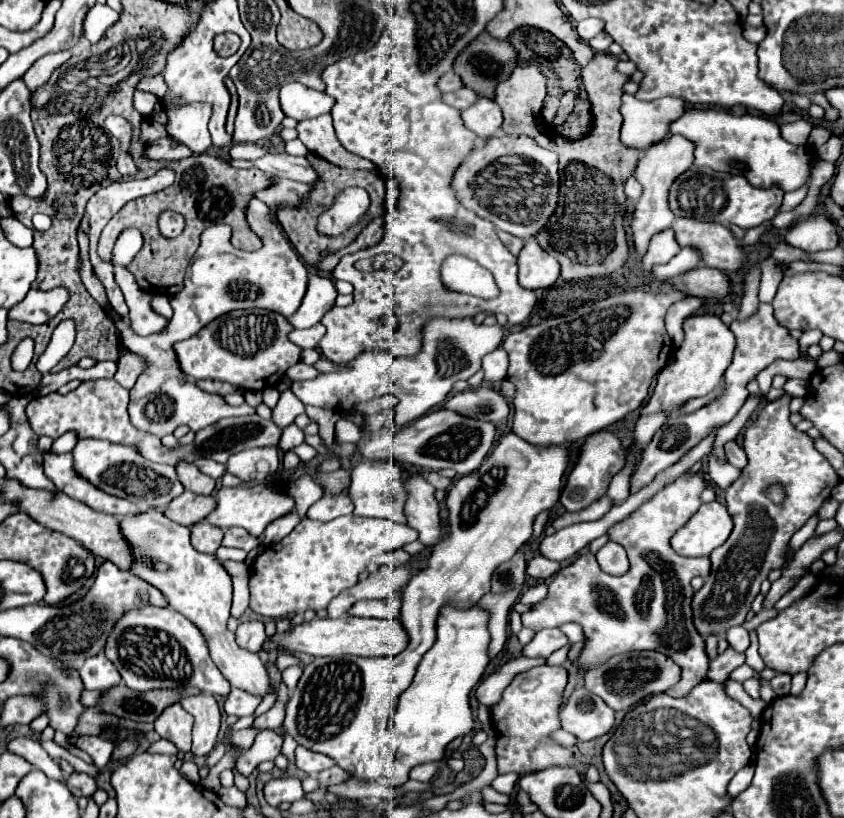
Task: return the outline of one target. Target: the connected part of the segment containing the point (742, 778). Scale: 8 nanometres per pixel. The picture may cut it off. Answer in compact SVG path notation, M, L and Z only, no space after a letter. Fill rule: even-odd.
M752 764L744 766L744 768L730 780L730 784L728 784L728 796L730 796L730 798L736 798L738 794L742 794L742 792L750 786L752 776L754 776L754 766L752 766Z

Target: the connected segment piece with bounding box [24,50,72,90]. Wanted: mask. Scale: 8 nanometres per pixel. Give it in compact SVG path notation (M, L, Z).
M62 50L62 52L56 52L56 54L46 54L44 58L38 58L38 60L30 66L30 70L24 74L26 86L28 86L30 90L36 90L38 86L46 84L46 80L50 78L50 74L52 74L58 66L62 66L70 56L72 56L70 50Z

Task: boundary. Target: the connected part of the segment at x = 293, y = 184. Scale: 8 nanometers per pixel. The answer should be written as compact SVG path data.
M272 178L272 186L268 190L260 190L260 194L254 194L260 198L268 208L276 210L280 204L290 204L298 206L300 200L312 190L310 184L300 184L296 180L282 180L282 178Z

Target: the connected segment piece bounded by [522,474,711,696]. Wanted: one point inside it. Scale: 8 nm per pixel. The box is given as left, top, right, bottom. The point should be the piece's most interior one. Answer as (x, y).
(618, 613)

